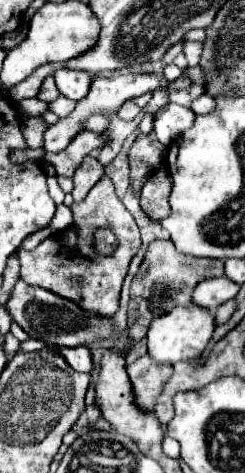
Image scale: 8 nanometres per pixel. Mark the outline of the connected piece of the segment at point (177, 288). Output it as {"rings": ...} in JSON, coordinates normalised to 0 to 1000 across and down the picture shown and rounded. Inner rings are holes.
{"rings":[[[633,507],[592,550],[567,567],[567,579],[535,596],[535,634],[527,634],[527,693],[543,723],[576,719],[600,706],[600,693],[624,672],[698,660],[714,647],[755,647],[780,638],[788,609],[837,588],[886,588],[910,579],[910,554],[861,545],[796,545],[796,541],[739,541],[706,524],[698,507]]]}

